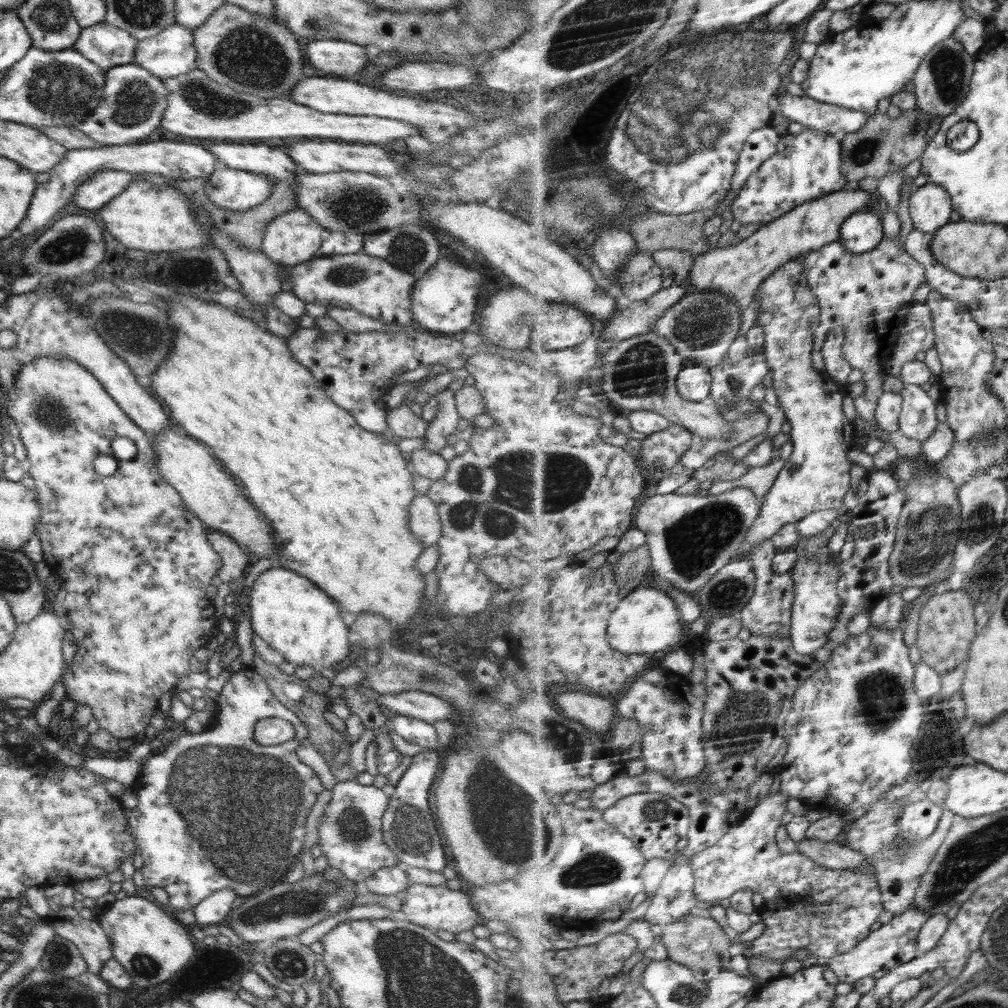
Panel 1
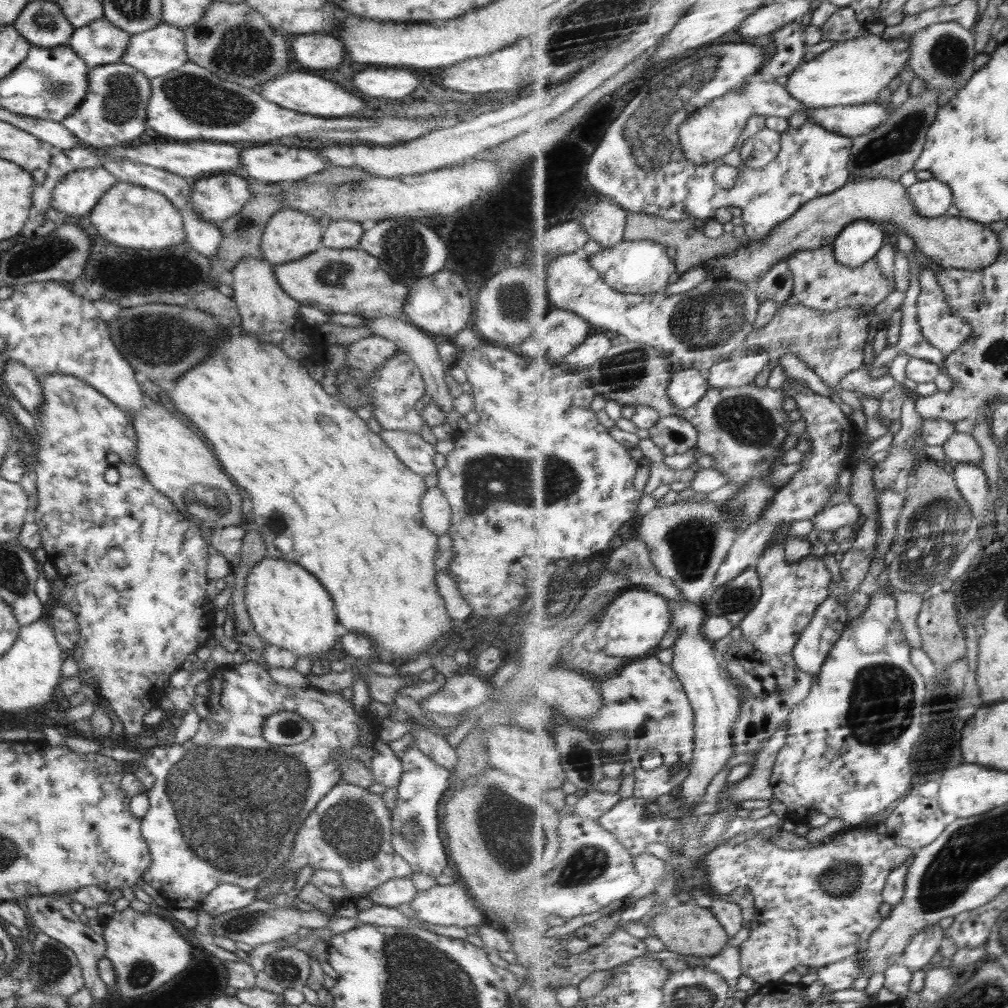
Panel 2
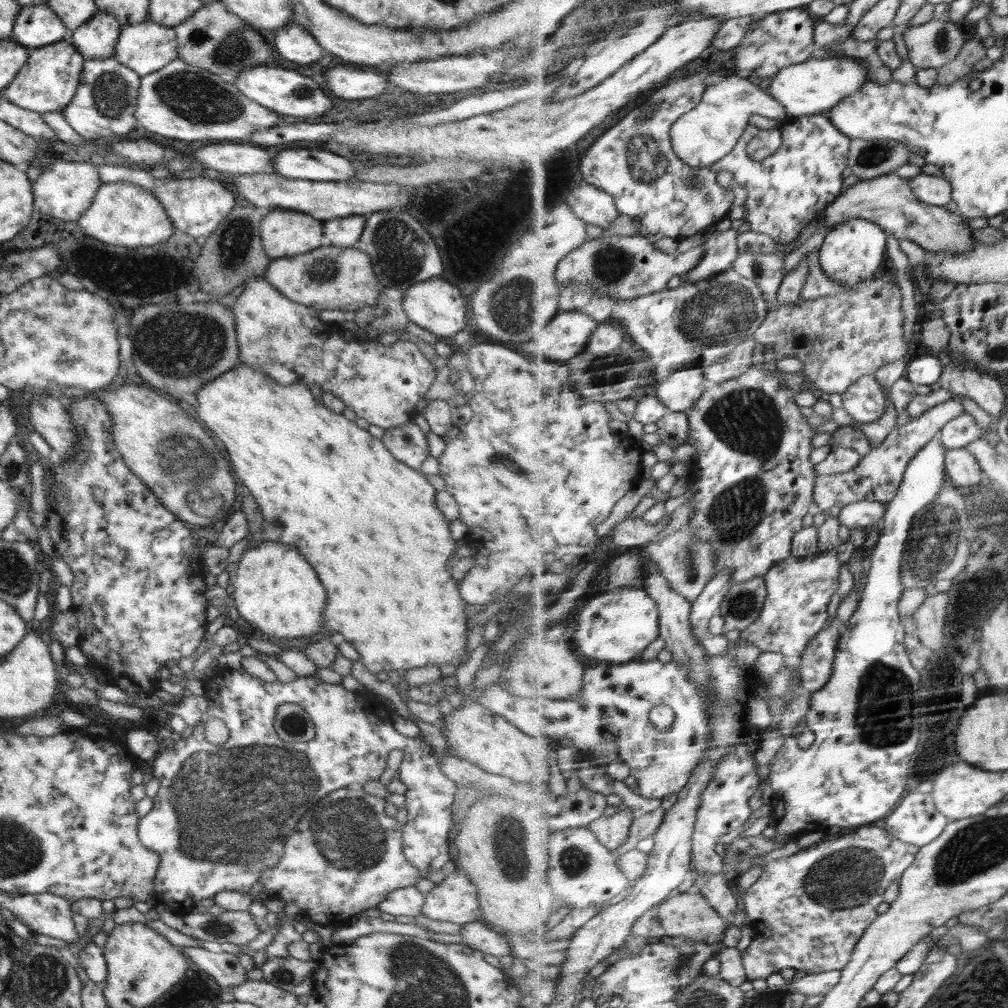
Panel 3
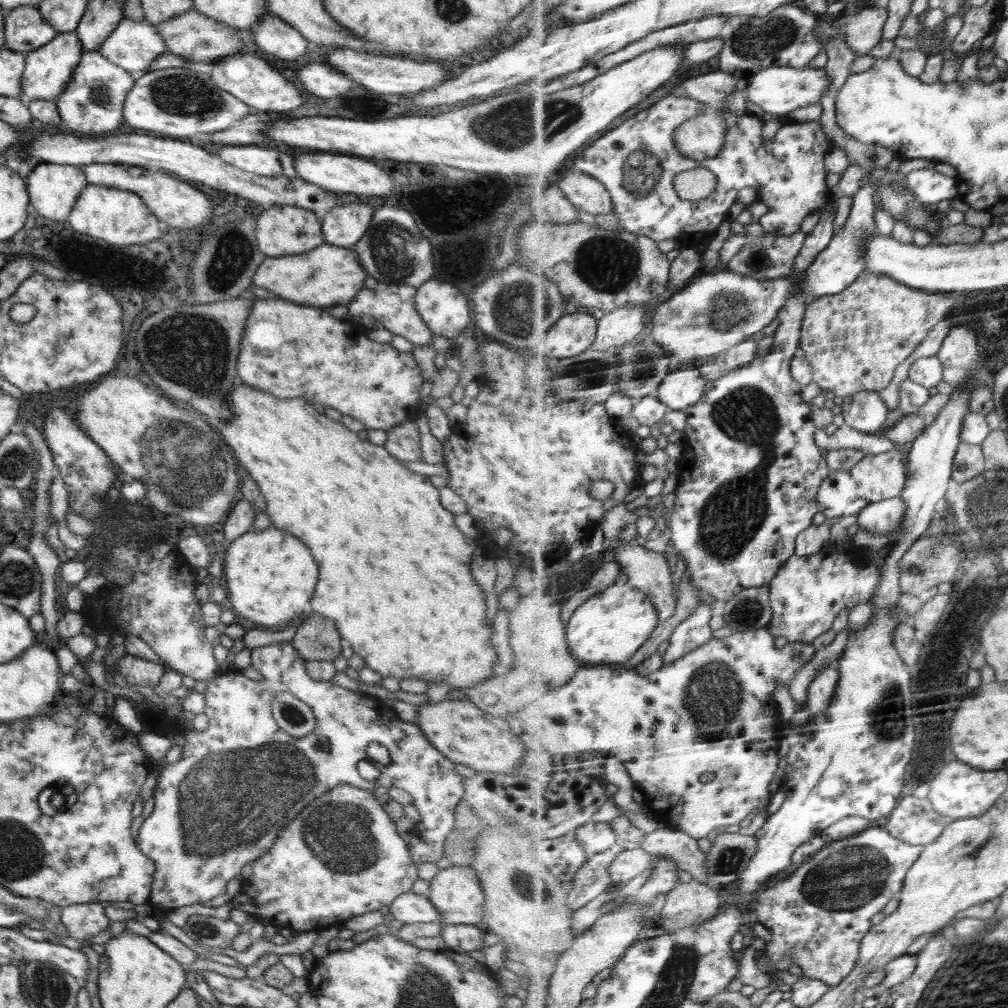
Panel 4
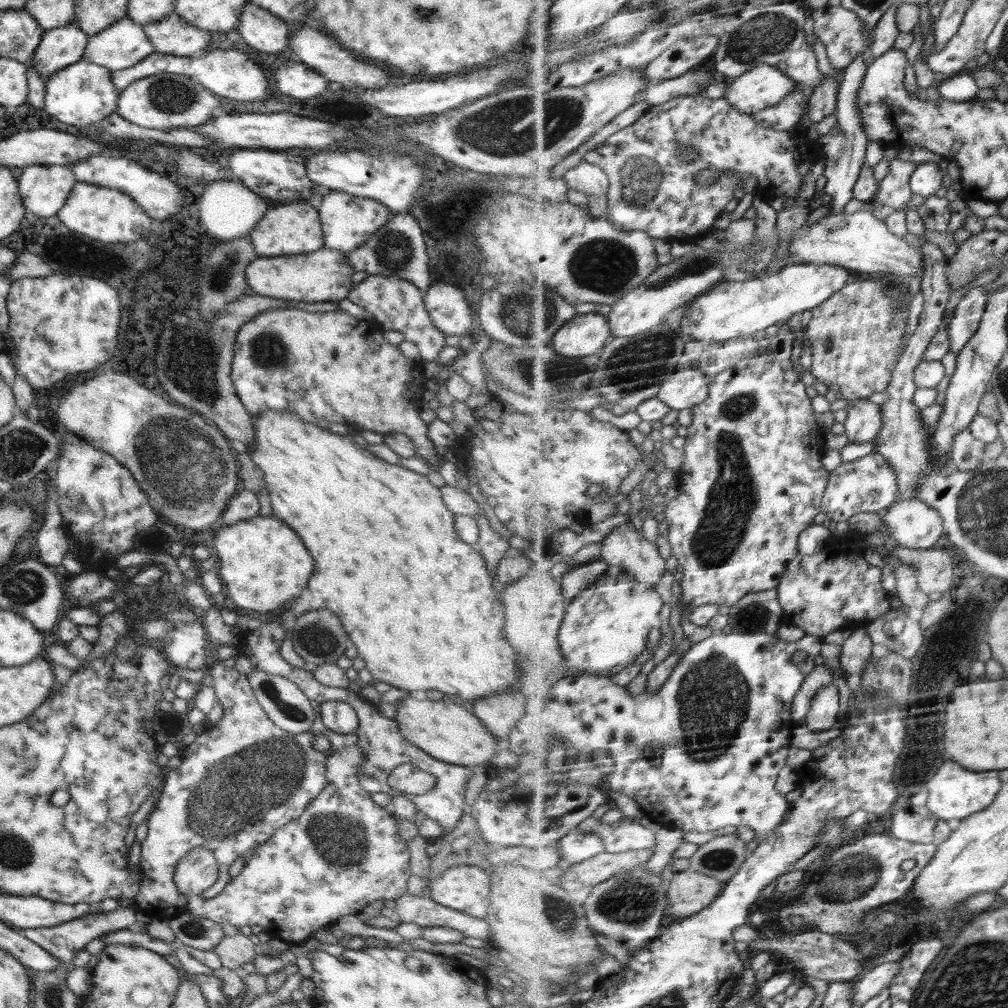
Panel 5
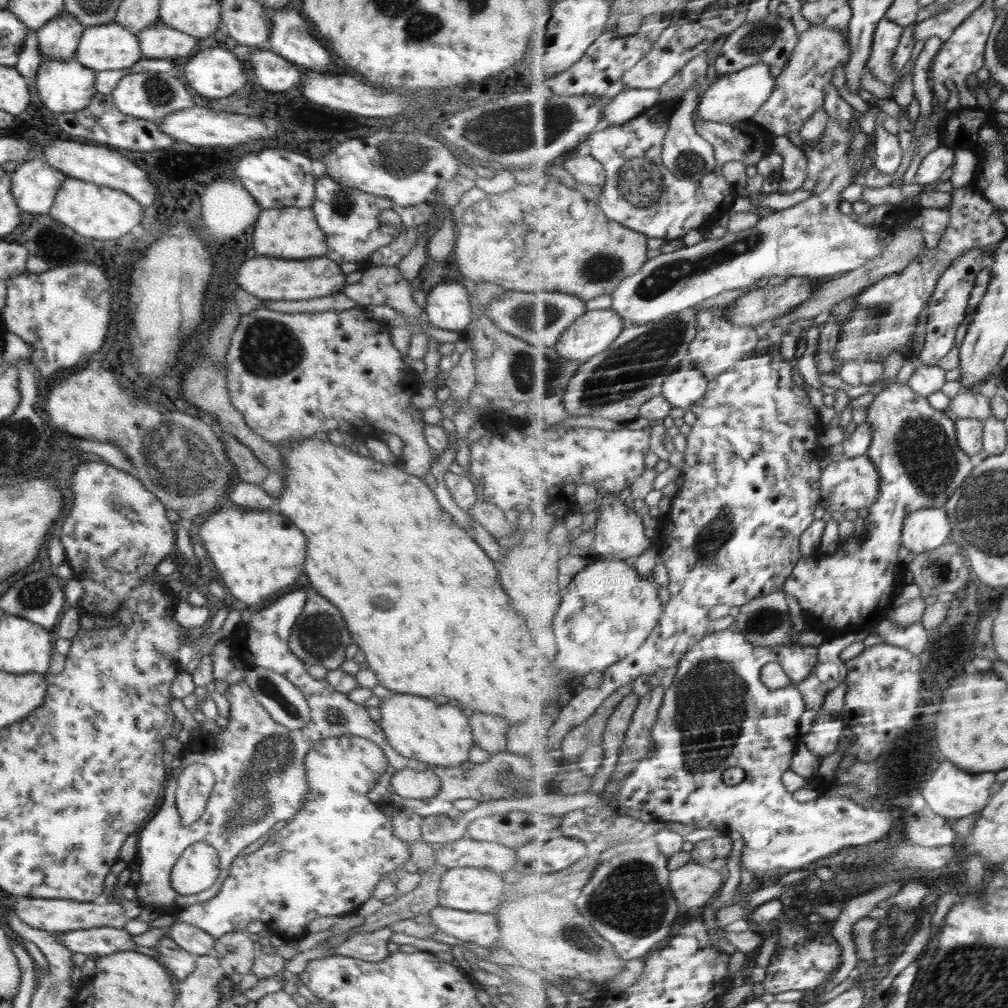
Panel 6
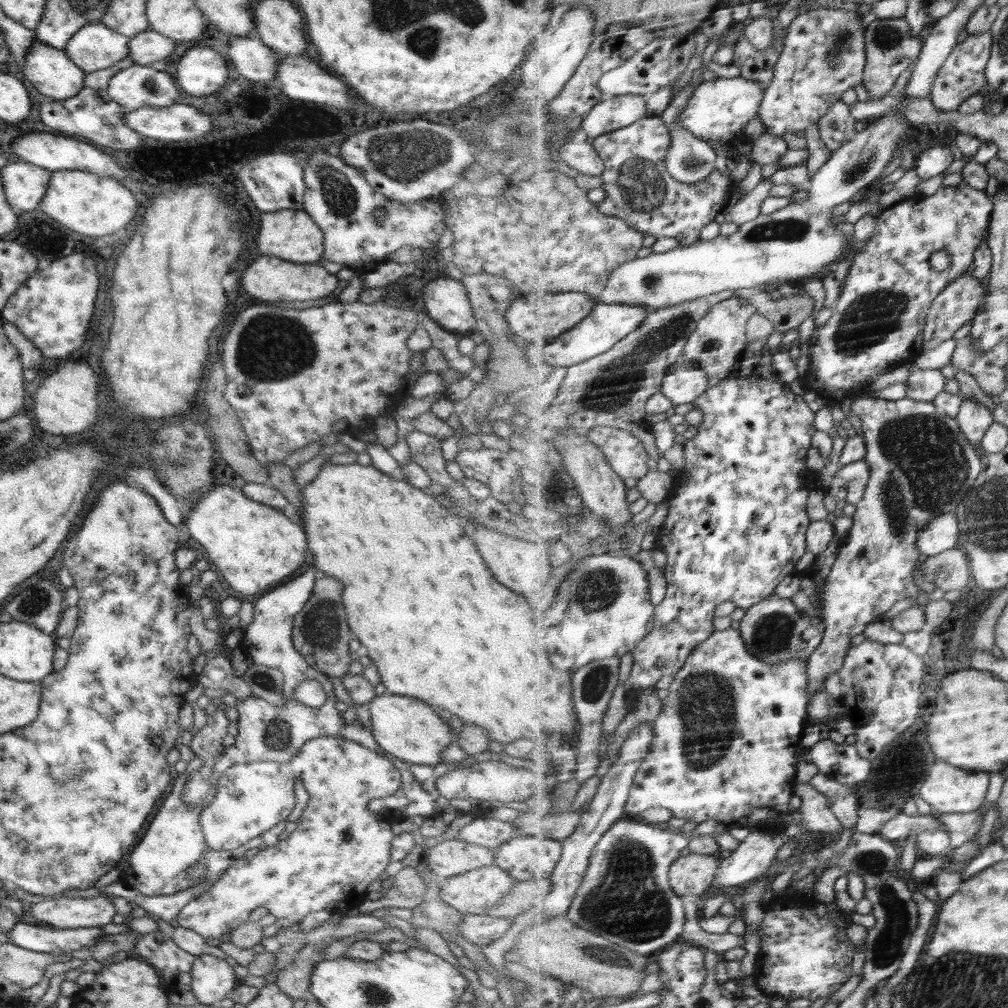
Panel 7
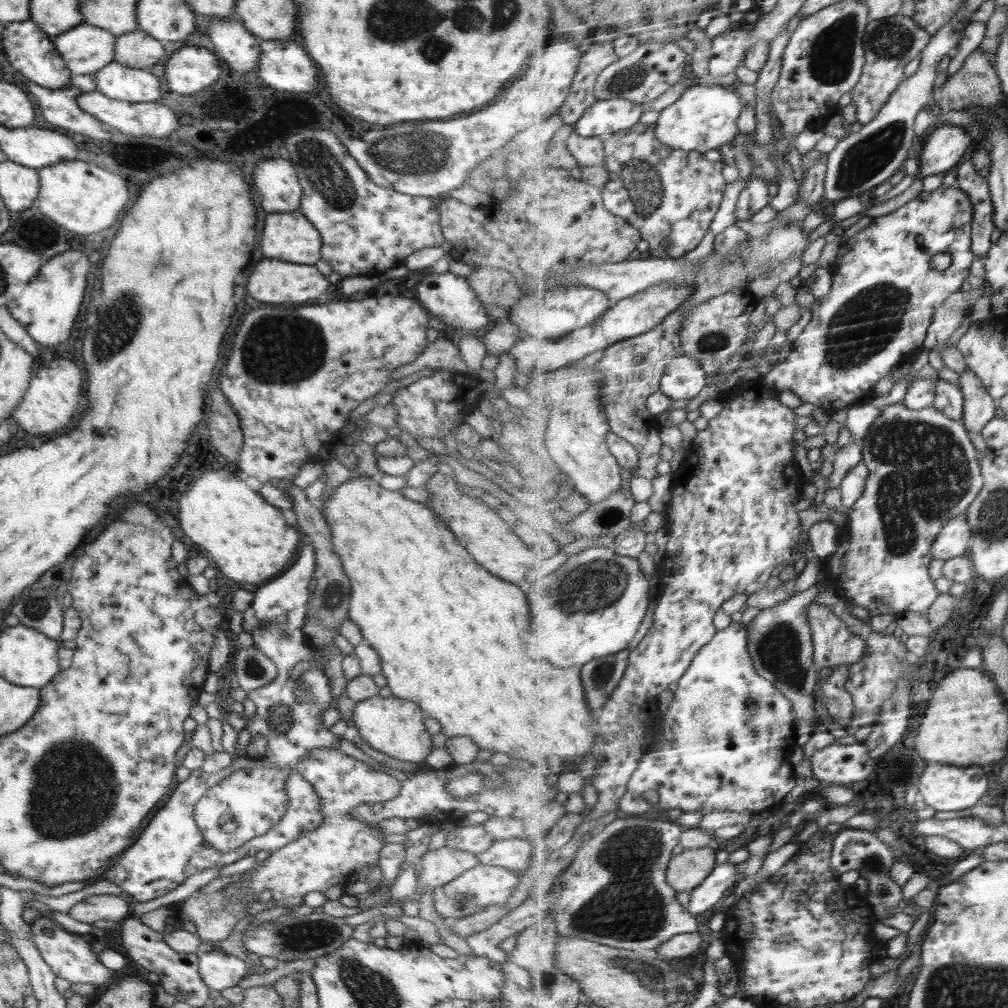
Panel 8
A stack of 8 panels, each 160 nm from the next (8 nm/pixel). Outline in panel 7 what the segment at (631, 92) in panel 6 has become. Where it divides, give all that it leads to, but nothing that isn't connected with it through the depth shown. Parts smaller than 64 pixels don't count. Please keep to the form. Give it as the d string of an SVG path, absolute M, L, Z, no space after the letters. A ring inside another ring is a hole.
M618 95L597 103L592 113L585 118L581 129L590 138L612 134L643 120L648 114L645 95Z

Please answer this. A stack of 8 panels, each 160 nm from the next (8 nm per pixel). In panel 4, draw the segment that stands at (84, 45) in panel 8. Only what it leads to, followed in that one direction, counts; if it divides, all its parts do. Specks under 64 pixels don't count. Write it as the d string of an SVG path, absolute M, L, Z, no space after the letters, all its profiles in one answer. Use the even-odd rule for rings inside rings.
M126 17L98 47L110 62L127 70L134 80L144 76L166 50L155 25L146 19L138 22Z

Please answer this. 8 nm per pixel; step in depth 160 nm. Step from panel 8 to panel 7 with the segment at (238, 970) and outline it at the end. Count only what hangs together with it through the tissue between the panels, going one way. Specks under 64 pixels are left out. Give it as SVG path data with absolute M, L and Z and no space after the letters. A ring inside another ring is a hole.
M208 952L198 956L192 964L192 986L190 989L199 1004L215 1005L228 999L241 983L234 972L234 965Z

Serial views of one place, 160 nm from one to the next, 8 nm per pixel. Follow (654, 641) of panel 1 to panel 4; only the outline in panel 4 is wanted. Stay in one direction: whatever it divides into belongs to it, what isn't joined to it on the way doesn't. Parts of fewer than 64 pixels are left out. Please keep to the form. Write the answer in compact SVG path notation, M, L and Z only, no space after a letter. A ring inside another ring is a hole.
M623 578L578 608L569 622L567 637L578 660L595 665L624 665L651 640L660 623L655 603Z

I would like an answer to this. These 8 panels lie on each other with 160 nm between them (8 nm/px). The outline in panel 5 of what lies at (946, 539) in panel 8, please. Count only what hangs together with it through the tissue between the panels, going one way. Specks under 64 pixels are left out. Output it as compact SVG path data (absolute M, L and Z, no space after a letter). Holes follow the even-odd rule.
M918 498L894 503L882 517L890 534L902 547L934 548L947 532L941 512Z

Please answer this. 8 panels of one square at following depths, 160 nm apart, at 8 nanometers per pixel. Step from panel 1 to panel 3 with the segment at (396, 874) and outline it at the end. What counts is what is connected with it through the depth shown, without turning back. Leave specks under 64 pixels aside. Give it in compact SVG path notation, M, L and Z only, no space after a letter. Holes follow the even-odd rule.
M413 886L406 888L397 888L389 892L377 907L383 913L394 916L414 916L421 914L421 908L424 904L424 895Z

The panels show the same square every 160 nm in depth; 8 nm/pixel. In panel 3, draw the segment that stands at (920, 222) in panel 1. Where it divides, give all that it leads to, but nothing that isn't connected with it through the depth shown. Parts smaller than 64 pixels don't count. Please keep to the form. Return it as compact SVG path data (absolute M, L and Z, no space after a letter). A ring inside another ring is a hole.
M922 172L910 181L920 200L934 206L944 207L952 202L955 187L947 178Z

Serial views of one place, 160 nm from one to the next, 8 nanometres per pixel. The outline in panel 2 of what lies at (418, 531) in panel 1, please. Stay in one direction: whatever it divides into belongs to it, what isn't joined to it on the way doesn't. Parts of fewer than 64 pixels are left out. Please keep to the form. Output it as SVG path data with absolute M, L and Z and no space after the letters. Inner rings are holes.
M437 487L430 488L422 496L420 502L422 521L430 533L438 535L447 534L452 526L452 507L446 501L444 492Z

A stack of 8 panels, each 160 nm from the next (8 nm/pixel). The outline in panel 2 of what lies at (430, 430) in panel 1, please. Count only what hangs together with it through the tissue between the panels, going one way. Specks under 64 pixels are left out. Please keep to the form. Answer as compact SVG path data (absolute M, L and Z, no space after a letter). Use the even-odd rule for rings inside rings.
M376 317L368 320L366 328L371 330L371 333L376 336L383 336L395 342L399 350L406 350L408 356L415 362L415 365L420 369L424 384L425 392L432 396L432 403L435 404L445 414L453 410L453 398L449 393L448 386L444 382L444 374L448 372L449 366L444 364L438 355L435 342L428 337L425 331L419 329L416 325L403 319L396 317Z

